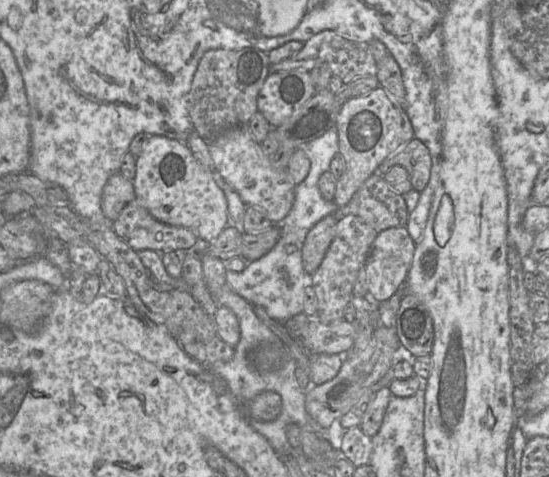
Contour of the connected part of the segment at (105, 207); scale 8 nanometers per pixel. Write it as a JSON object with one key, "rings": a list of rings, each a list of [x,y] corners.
{"rings":[[[117,172],[109,177],[103,188],[101,197],[102,213],[108,220],[114,221],[123,208],[134,199],[135,192],[132,181]]]}

